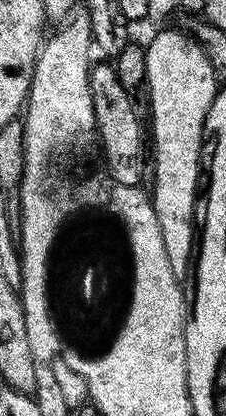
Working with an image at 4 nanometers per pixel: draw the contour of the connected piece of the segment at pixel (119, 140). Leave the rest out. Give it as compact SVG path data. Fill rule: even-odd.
M103 63L107 65L90 66L90 81L93 97L93 109L95 114L95 124L97 126L97 137L101 142L103 140L103 161L107 164L107 169L111 172L112 182L115 185L139 185L141 179L139 176L143 173L143 133L145 137L145 129L139 126L139 113L135 110L132 94L125 91L125 87L121 87L121 83L117 77L117 71L114 64Z

